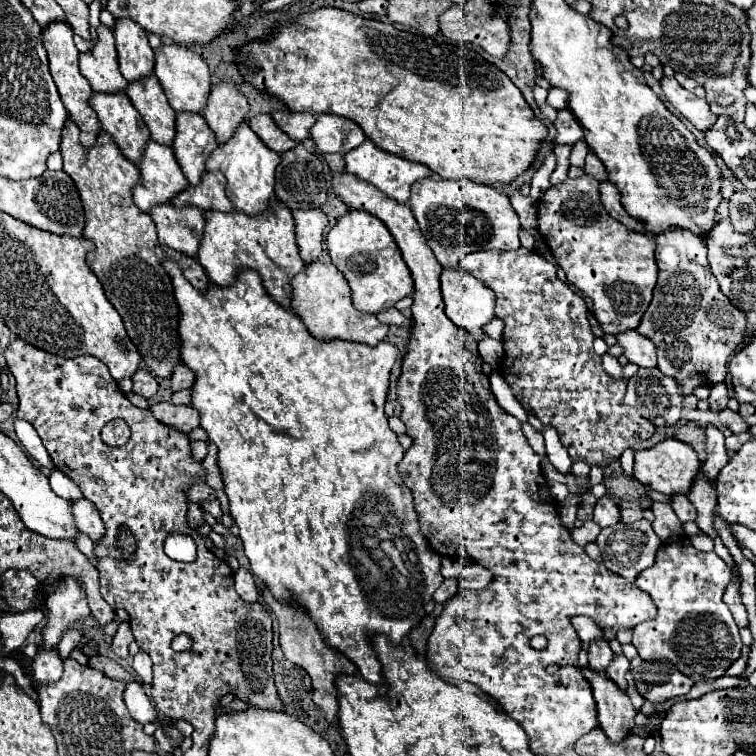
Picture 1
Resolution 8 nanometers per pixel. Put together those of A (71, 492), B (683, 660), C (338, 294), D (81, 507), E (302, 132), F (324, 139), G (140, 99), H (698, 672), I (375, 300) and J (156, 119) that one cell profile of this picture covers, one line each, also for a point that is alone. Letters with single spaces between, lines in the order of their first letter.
A
B H
C
D
E
F
G J
I

